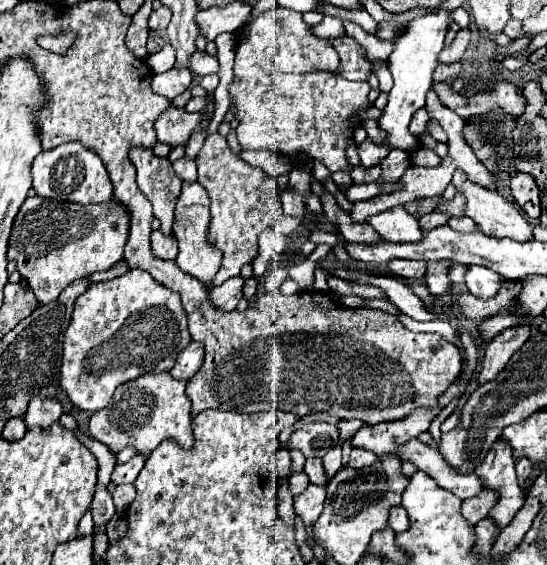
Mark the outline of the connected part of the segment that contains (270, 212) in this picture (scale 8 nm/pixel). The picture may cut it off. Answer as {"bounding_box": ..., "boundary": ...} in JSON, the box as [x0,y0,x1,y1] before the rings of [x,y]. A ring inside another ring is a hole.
{"bounding_box":[196,133,302,285],"boundary":[[[220,133],[206,137],[196,157],[196,165],[198,183],[208,191],[210,197],[210,237],[224,253],[220,271],[212,281],[212,285],[220,285],[226,279],[240,275],[244,263],[252,263],[258,253],[256,239],[264,227],[272,225],[290,235],[302,223],[302,217],[288,217],[282,213],[282,205],[276,195],[276,179],[236,157],[228,149],[226,137],[222,137]]]}

